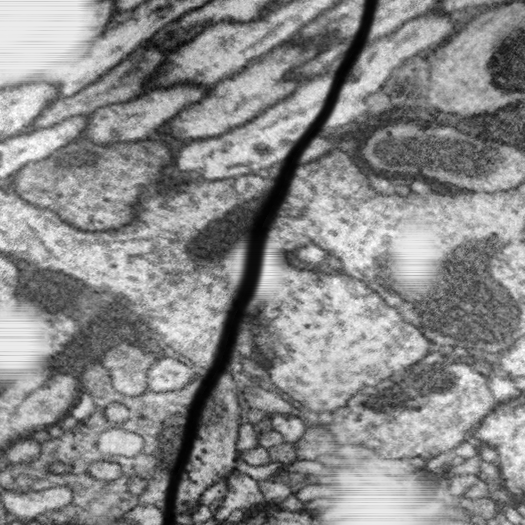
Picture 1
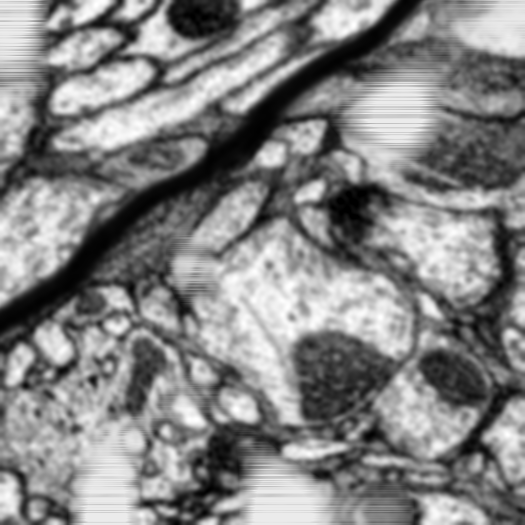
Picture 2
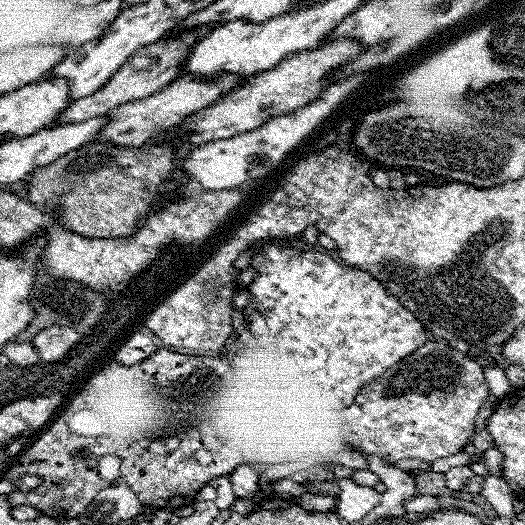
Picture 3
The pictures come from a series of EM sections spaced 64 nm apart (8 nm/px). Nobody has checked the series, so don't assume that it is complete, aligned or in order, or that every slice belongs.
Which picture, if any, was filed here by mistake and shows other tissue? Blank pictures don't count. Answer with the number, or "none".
none

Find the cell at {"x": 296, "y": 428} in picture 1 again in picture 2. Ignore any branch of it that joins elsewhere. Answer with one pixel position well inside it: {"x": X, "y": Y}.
{"x": 243, "y": 407}

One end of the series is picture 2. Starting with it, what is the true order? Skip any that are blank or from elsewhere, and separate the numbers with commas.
2, 3, 1

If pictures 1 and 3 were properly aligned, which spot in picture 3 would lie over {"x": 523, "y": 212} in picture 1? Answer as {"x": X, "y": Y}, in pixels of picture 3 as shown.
{"x": 520, "y": 202}

